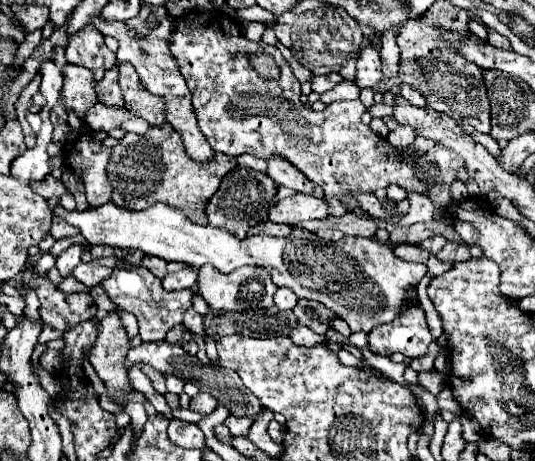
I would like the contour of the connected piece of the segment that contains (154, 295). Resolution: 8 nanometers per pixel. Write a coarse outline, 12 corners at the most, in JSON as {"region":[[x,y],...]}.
{"region":[[123,260],[105,280],[117,308],[135,314],[141,340],[165,340],[195,290],[167,292]]}

